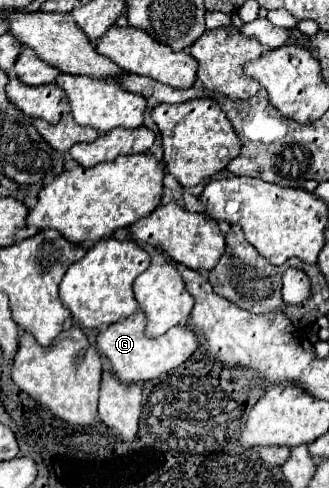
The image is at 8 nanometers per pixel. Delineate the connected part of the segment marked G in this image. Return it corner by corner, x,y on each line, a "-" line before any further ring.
138,310
132,316
108,326
96,338
98,350
112,362
112,370
122,382
144,382
158,378
160,374
178,368
198,348
198,338
188,326
174,326
160,338
148,338
144,330
146,330
146,316
142,310

